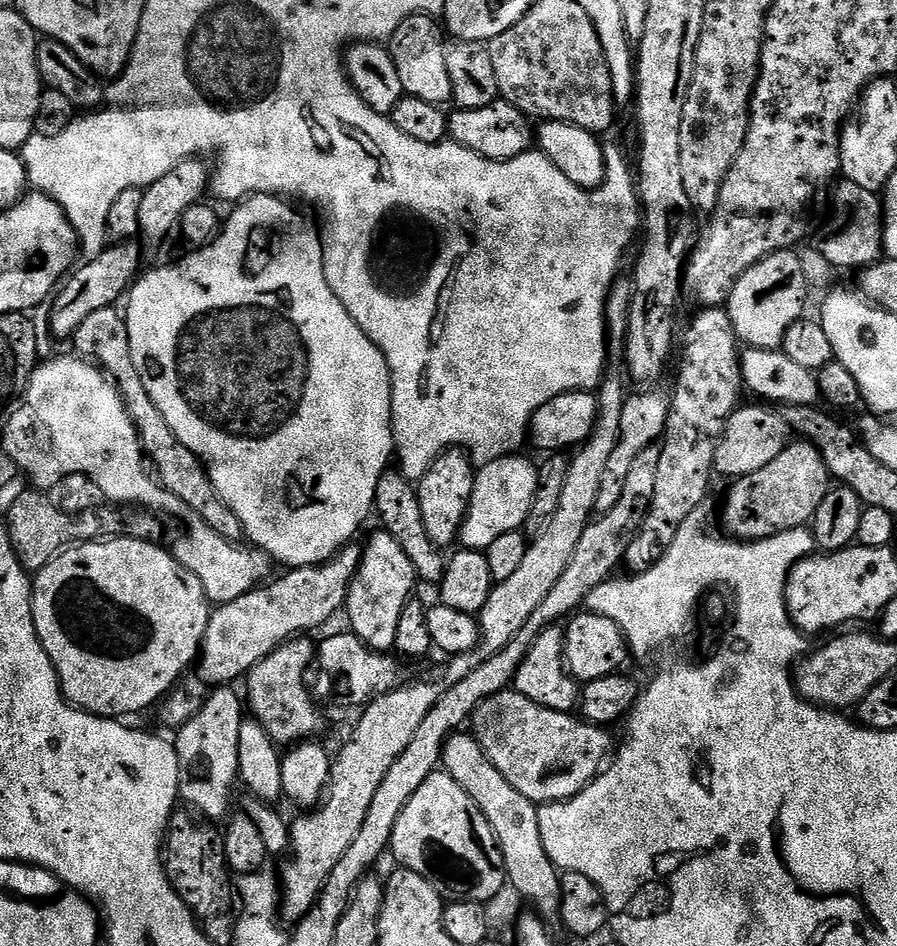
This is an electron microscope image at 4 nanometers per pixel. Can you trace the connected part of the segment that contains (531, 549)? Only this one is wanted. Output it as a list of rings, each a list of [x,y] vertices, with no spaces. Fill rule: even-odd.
[[[609,371],[601,380],[598,389],[600,410],[596,425],[587,442],[571,457],[566,474],[566,487],[558,501],[558,510],[554,510],[554,518],[550,518],[550,526],[546,526],[544,533],[529,543],[526,558],[522,558],[517,572],[493,587],[486,606],[478,614],[479,644],[472,651],[451,657],[447,661],[449,664],[444,668],[443,682],[408,682],[367,705],[359,713],[360,721],[357,722],[352,737],[345,742],[344,749],[337,756],[335,753],[332,775],[328,778],[328,787],[322,797],[322,803],[315,810],[305,811],[296,821],[291,821],[292,861],[284,868],[280,902],[281,917],[289,925],[299,924],[322,894],[334,866],[338,866],[338,858],[346,854],[350,842],[354,842],[358,830],[362,830],[362,822],[366,822],[366,810],[370,810],[370,801],[374,799],[374,794],[378,794],[382,778],[386,778],[390,766],[398,762],[398,754],[402,754],[402,750],[406,750],[406,745],[414,739],[414,733],[418,731],[422,718],[426,718],[426,714],[434,710],[434,702],[438,702],[446,685],[462,682],[462,678],[466,678],[470,670],[478,670],[478,666],[482,666],[486,658],[505,648],[516,637],[518,630],[526,626],[526,618],[530,618],[530,614],[538,610],[542,598],[550,594],[554,582],[562,578],[562,570],[570,566],[570,558],[574,558],[574,550],[582,538],[582,530],[586,530],[588,521],[593,519],[597,511],[596,499],[600,496],[600,487],[606,484],[610,454],[614,454],[614,446],[618,446],[622,406],[626,399],[625,377],[621,376]]]

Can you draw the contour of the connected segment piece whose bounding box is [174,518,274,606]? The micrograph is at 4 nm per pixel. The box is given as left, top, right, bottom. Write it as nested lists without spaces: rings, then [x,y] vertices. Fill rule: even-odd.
[[[189,519],[188,536],[184,536],[174,547],[174,555],[186,570],[190,570],[202,582],[202,590],[213,605],[234,602],[234,598],[242,598],[242,594],[252,592],[261,587],[273,575],[274,561],[272,557],[259,550],[247,552],[244,548],[236,548],[233,541],[226,536],[219,536],[204,520]]]

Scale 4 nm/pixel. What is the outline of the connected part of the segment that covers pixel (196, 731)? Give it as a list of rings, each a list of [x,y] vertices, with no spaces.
[[[220,686],[208,697],[203,697],[200,708],[175,733],[174,743],[178,754],[180,767],[180,794],[189,809],[195,810],[205,821],[223,821],[229,815],[228,807],[232,804],[232,787],[237,787],[240,767],[238,766],[238,730],[246,718],[246,708],[242,703],[242,696],[236,693],[232,686]]]

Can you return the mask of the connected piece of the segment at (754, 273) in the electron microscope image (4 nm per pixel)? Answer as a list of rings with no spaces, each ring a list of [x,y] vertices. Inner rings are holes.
[[[795,251],[775,252],[756,264],[742,278],[736,280],[726,311],[734,322],[737,337],[748,348],[779,349],[786,338],[786,330],[805,315],[804,303],[808,300],[808,276],[804,264]]]

